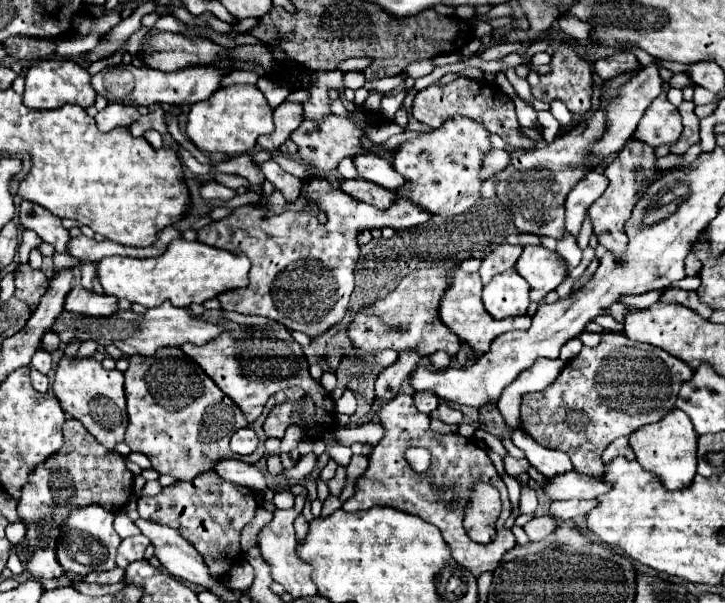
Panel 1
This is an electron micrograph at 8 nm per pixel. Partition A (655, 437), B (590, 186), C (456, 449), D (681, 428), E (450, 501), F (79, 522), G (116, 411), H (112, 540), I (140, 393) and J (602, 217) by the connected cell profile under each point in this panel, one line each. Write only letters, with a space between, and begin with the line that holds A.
A D
B
C E
F H
G
I
J

